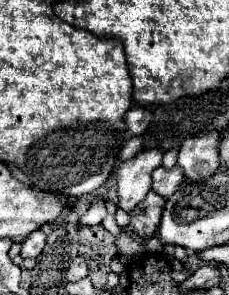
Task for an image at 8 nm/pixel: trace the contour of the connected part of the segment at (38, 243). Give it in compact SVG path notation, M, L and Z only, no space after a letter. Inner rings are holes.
M36 230L32 232L24 242L22 242L22 258L36 258L42 248L44 248L44 242L46 242L46 234L42 230Z

